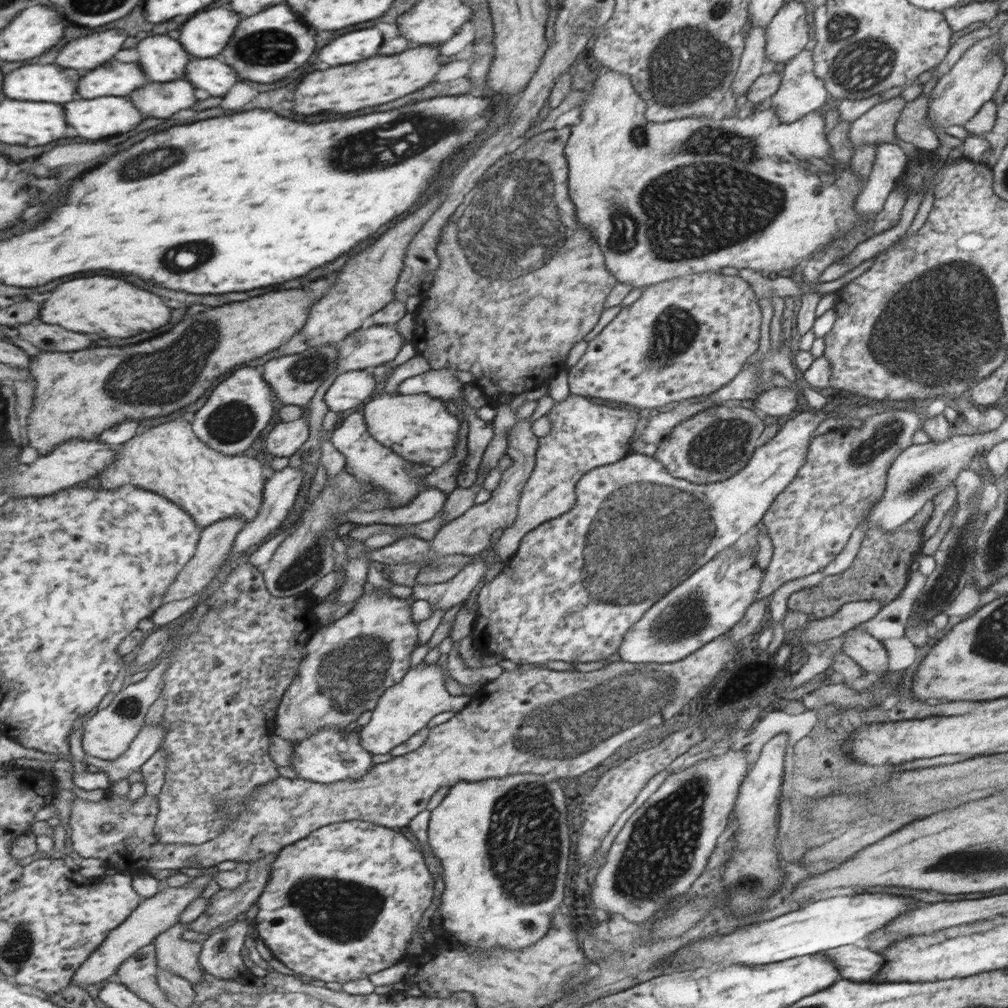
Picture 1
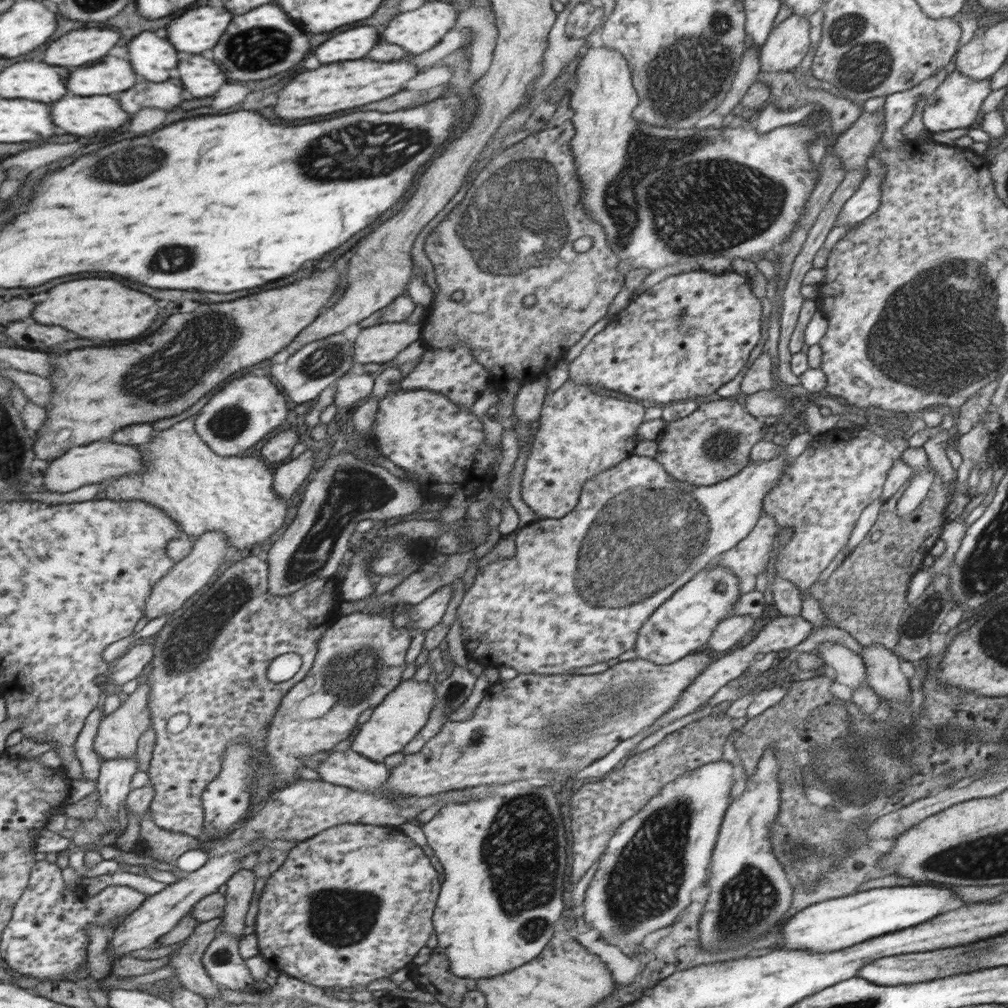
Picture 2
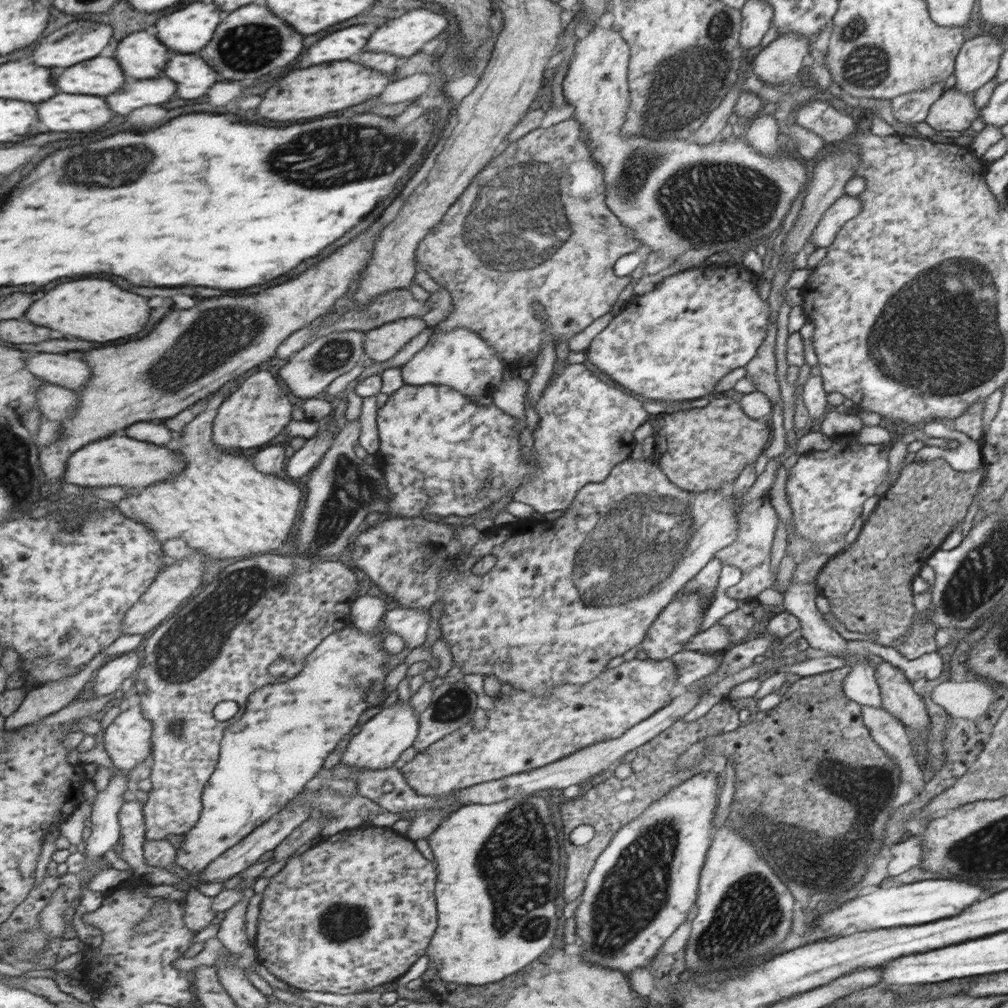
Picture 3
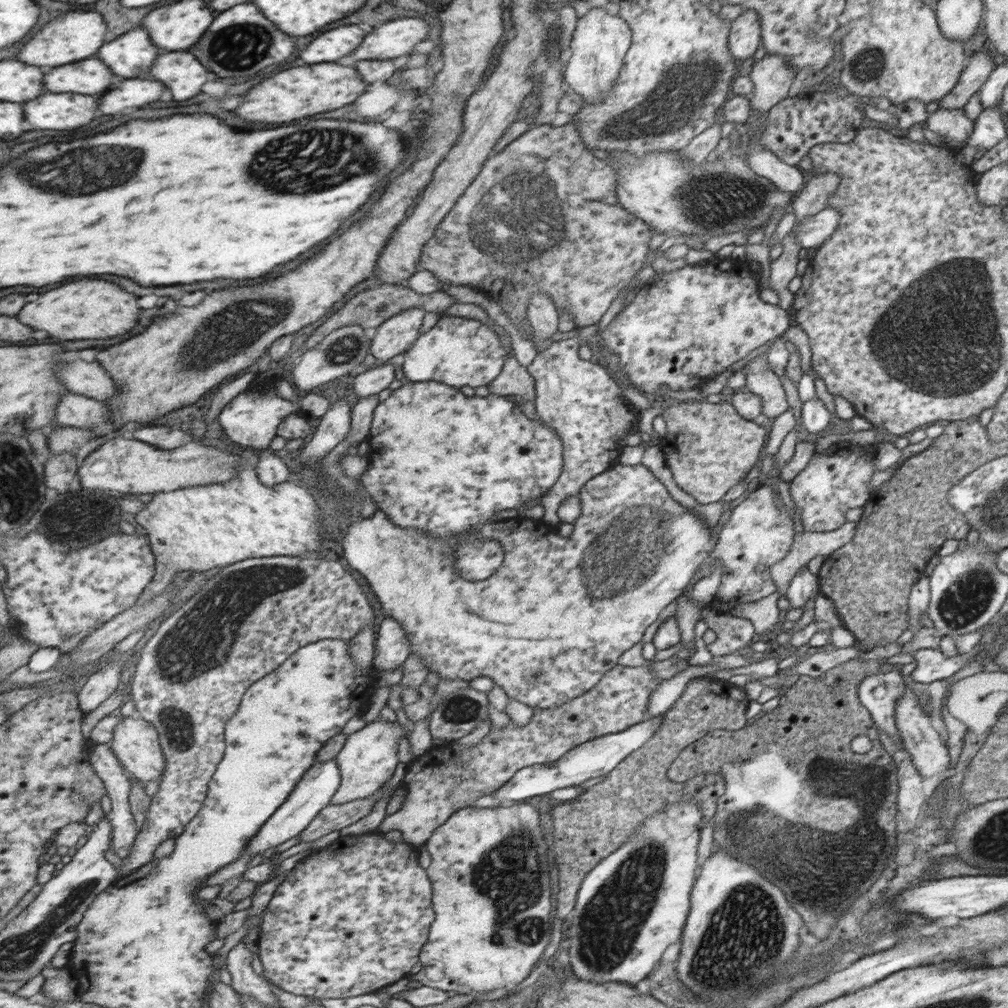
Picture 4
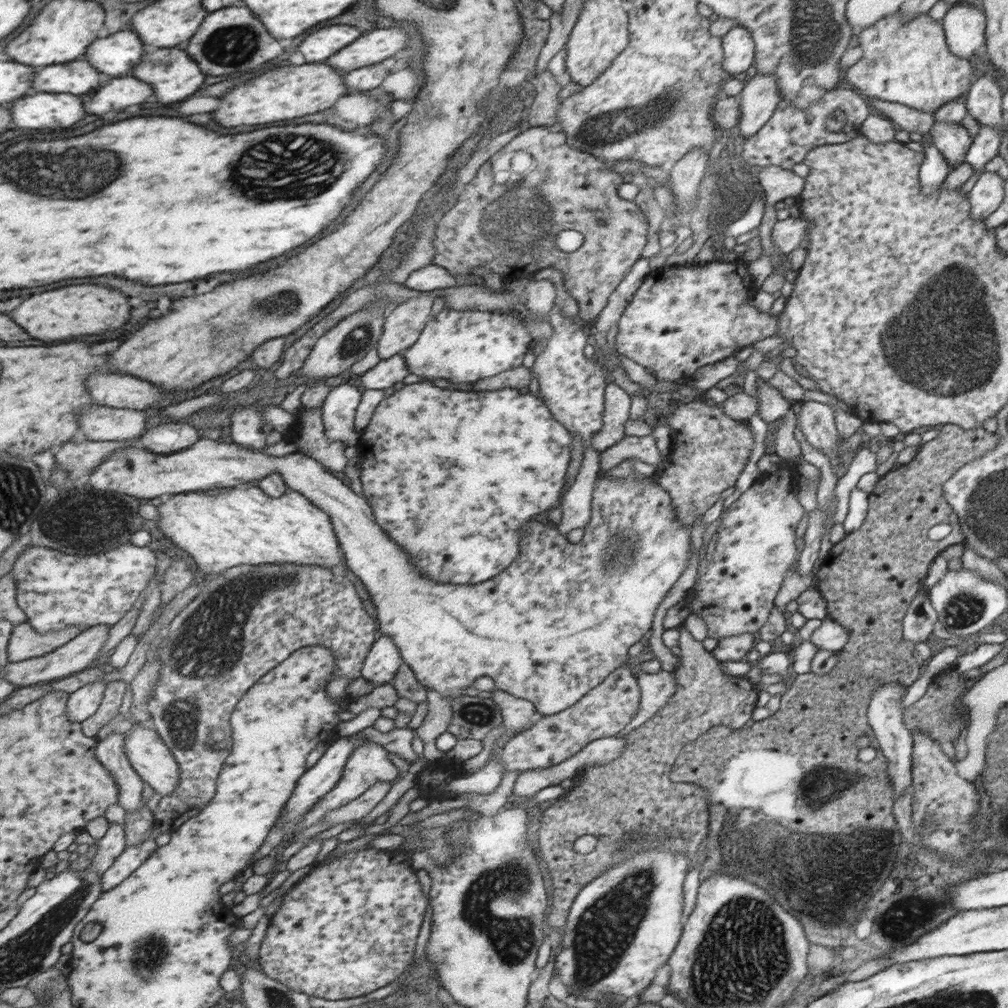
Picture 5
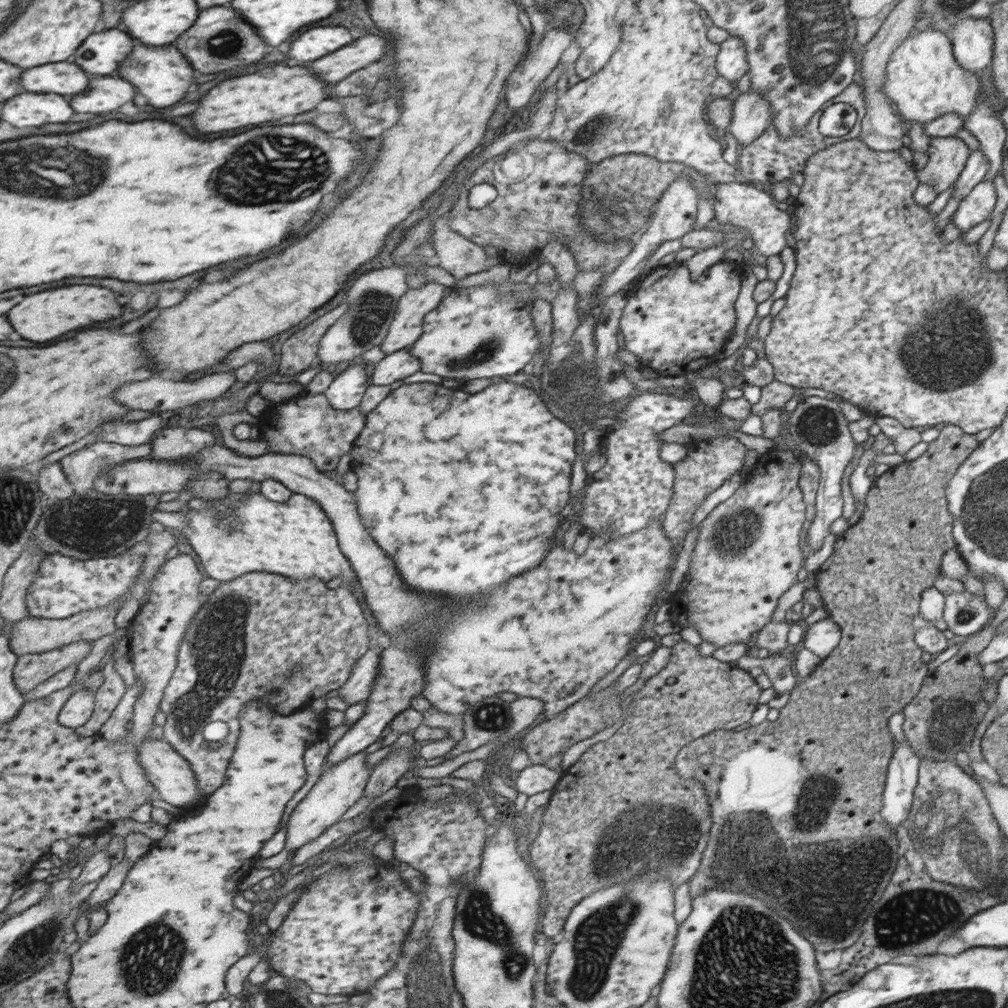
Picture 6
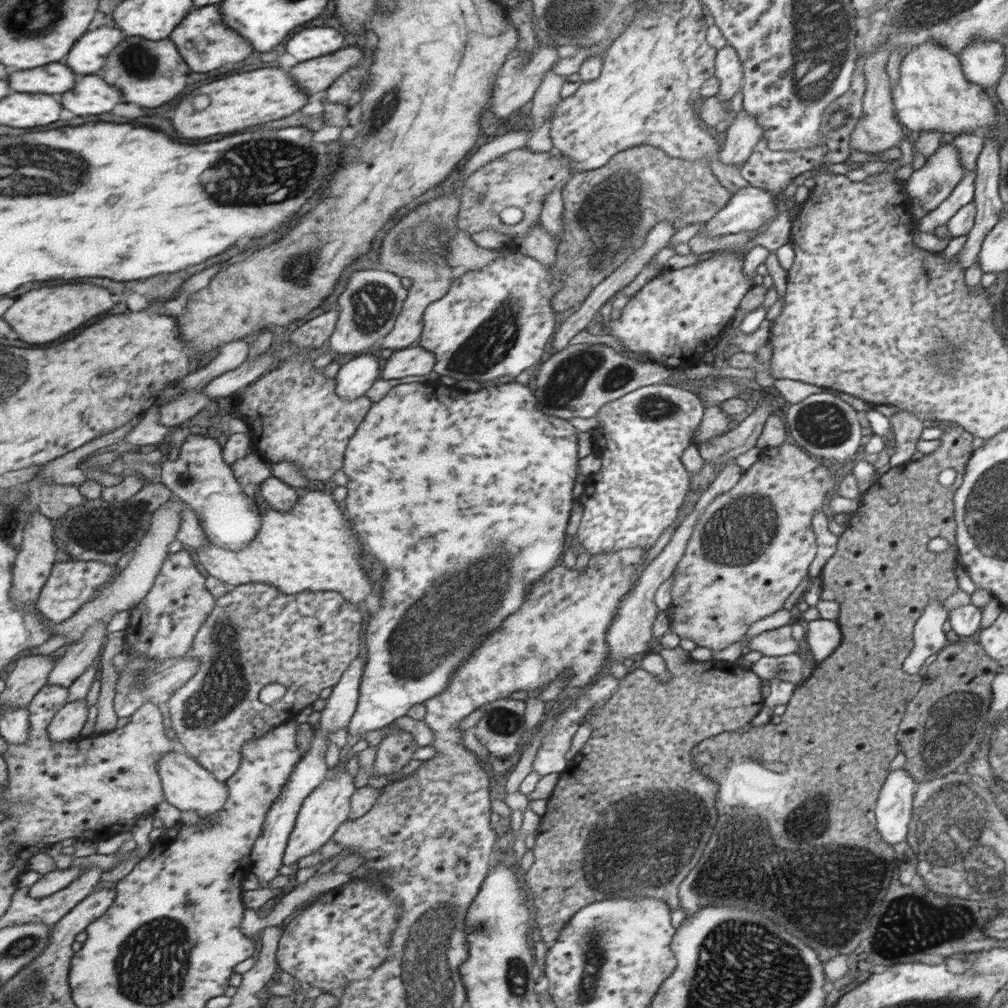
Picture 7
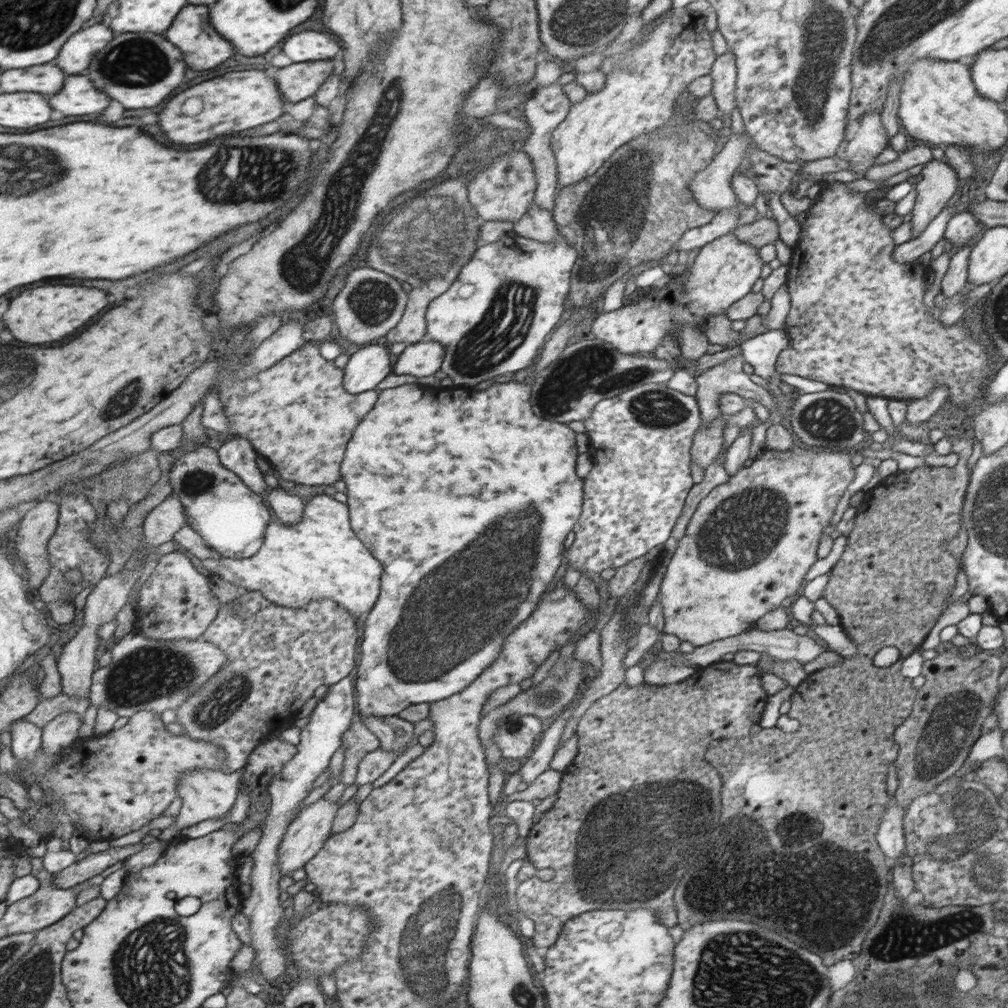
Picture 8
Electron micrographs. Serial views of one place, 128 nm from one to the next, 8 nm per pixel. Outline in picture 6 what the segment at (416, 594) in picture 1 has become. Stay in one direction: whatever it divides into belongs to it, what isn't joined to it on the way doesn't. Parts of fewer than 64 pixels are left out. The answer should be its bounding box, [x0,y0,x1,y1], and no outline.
[340,645,381,704]

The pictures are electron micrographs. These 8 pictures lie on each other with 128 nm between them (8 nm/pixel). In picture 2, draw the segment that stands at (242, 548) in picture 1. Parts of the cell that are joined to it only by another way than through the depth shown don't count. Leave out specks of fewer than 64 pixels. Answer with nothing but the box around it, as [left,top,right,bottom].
[273,449,315,500]

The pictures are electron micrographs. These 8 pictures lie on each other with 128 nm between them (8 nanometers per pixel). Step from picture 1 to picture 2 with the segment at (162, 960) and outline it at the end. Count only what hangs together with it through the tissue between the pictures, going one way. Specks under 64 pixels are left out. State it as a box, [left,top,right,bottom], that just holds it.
[171,917,223,999]

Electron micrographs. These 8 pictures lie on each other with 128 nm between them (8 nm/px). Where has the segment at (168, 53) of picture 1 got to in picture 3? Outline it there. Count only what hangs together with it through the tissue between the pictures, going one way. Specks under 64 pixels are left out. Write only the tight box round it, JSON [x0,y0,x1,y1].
[115,32,169,78]

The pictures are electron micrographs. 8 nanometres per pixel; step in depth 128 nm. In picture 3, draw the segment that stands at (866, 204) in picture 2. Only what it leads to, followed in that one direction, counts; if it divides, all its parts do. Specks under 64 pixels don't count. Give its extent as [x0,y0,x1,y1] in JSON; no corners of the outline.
[808,195,859,249]

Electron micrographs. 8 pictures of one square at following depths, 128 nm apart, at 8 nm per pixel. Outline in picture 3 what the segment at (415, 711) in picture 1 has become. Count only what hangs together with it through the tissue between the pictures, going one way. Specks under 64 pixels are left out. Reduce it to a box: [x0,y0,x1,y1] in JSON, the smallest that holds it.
[340,700,420,772]

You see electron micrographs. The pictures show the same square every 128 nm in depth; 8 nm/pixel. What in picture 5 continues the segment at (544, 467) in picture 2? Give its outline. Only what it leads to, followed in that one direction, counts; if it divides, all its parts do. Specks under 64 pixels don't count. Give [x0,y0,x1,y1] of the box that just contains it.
[529,302,611,488]

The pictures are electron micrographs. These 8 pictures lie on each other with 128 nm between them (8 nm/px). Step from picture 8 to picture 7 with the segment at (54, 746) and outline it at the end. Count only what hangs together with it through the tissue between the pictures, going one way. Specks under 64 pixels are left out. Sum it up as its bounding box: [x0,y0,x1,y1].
[49,700,90,742]

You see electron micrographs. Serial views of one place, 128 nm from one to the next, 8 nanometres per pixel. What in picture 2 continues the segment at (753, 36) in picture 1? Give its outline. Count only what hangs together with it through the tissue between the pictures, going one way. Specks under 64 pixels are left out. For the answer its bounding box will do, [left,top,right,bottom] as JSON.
[715,44,760,118]

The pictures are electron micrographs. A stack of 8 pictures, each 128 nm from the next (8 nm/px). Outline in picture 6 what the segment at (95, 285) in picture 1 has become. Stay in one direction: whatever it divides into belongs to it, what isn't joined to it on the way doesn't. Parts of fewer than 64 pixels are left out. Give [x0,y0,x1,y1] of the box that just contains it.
[9,286,121,342]

